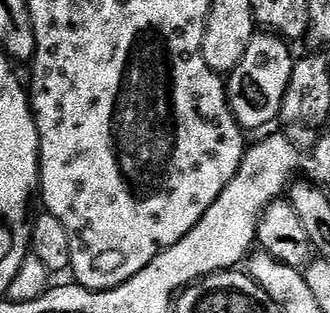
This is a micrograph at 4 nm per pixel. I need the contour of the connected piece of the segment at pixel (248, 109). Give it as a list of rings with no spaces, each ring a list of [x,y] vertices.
[[[258,32],[250,40],[250,48],[246,48],[246,56],[242,56],[238,68],[234,68],[232,73],[227,75],[228,103],[241,130],[260,130],[279,119],[294,61],[294,53],[292,54],[288,46],[291,45],[279,34]]]

